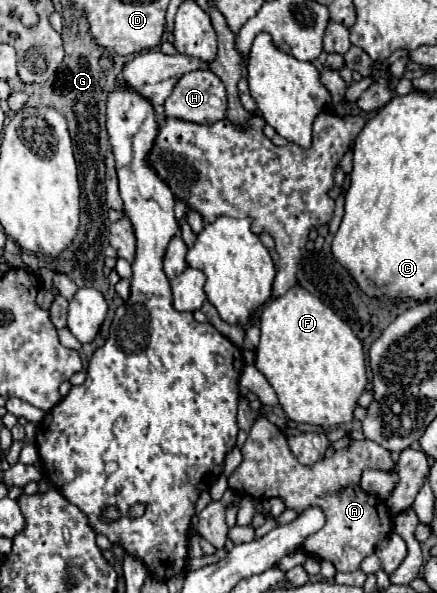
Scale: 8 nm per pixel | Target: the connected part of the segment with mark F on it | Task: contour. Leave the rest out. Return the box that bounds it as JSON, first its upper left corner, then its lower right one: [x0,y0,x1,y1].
[254,285,368,427]

